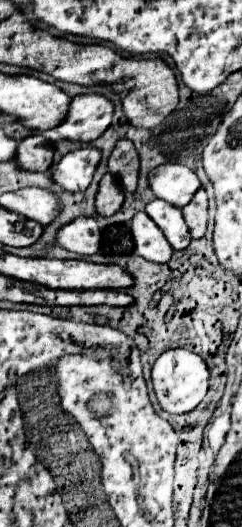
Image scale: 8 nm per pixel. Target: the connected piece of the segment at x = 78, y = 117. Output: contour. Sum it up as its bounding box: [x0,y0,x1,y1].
[54,94,112,142]

